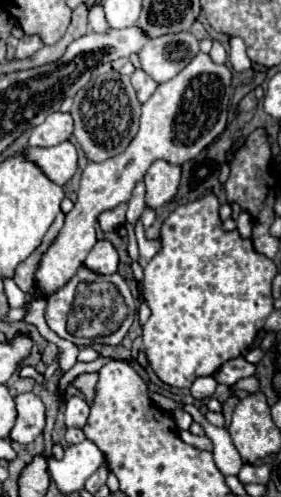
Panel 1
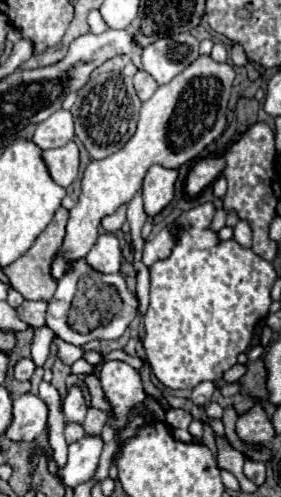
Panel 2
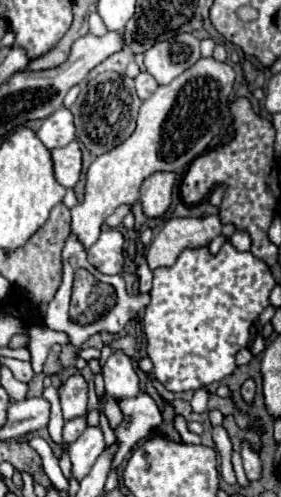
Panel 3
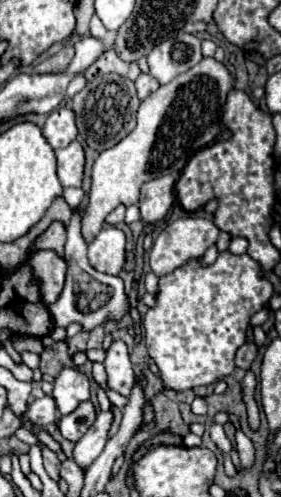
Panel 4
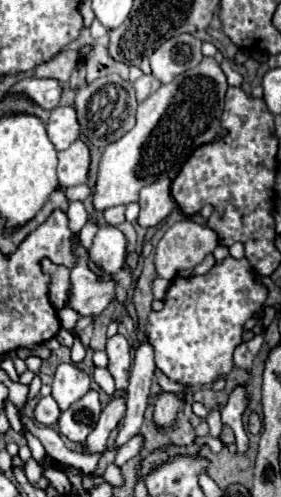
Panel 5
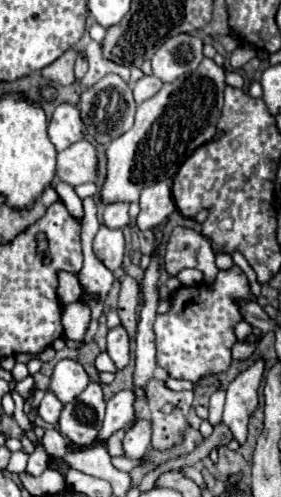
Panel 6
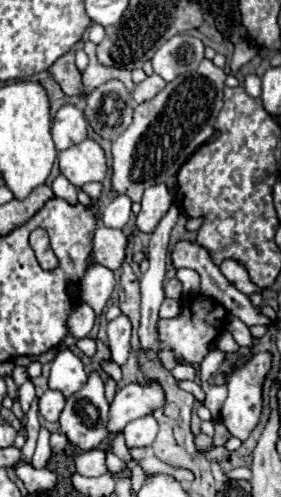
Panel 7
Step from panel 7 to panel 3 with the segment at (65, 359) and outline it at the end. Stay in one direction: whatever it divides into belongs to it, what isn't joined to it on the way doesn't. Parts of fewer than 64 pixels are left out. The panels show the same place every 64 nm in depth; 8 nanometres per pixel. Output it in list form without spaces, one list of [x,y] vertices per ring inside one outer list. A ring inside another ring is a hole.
[[[70,376],[64,380],[64,384],[58,388],[64,420],[74,420],[78,416],[84,416],[86,404],[88,404],[88,384],[82,376]]]

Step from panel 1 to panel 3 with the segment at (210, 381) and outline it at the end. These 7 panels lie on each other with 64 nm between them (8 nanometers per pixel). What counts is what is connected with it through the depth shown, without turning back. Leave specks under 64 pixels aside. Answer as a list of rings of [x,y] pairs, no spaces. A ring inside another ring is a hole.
[[[198,388],[198,390],[194,392],[192,400],[190,400],[194,412],[208,412],[208,398],[210,398],[208,390],[206,390],[206,388]]]

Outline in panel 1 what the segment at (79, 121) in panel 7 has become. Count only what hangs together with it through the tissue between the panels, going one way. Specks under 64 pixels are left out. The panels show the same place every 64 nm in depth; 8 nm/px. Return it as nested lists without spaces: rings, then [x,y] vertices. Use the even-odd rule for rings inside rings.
[[[64,112],[50,114],[40,126],[36,126],[30,134],[30,146],[56,146],[72,136],[72,116]]]

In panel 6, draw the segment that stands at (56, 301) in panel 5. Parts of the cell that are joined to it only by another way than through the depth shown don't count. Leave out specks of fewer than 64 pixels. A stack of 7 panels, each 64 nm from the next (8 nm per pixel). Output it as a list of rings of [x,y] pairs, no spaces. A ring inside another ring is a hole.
[[[58,272],[58,288],[56,288],[58,300],[62,306],[76,302],[80,298],[80,286],[78,286],[78,278],[76,274],[70,272]]]

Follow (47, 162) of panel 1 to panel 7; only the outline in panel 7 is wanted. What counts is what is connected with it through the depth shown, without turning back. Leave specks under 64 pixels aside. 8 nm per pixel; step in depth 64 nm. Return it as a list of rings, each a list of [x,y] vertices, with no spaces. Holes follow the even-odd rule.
[[[86,138],[58,154],[60,174],[74,186],[102,182],[106,176],[106,158],[100,144]]]

